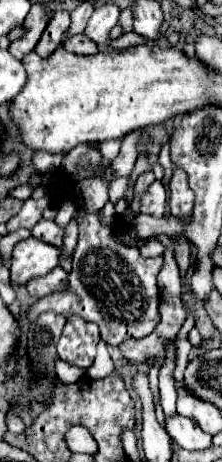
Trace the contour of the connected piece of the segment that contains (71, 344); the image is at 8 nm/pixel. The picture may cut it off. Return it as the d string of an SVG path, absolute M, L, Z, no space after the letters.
M69 316L57 344L57 354L61 360L87 370L95 360L97 342L99 342L97 324L83 320L81 316Z

